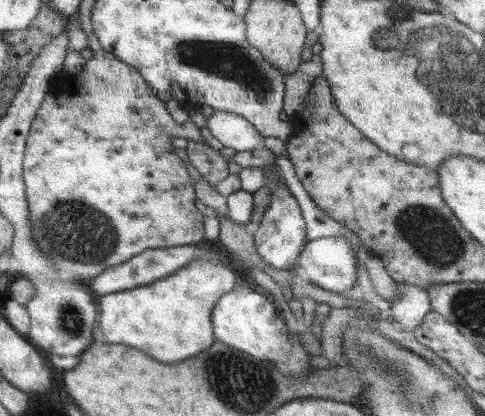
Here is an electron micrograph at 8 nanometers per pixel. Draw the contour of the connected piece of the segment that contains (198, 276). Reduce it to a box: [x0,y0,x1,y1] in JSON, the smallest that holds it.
[99,258,236,364]

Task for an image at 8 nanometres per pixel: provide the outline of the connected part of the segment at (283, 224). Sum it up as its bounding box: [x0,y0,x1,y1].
[254,162,306,270]

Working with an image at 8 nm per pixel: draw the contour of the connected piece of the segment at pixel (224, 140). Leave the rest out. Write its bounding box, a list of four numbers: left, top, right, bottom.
[206,110,265,152]

